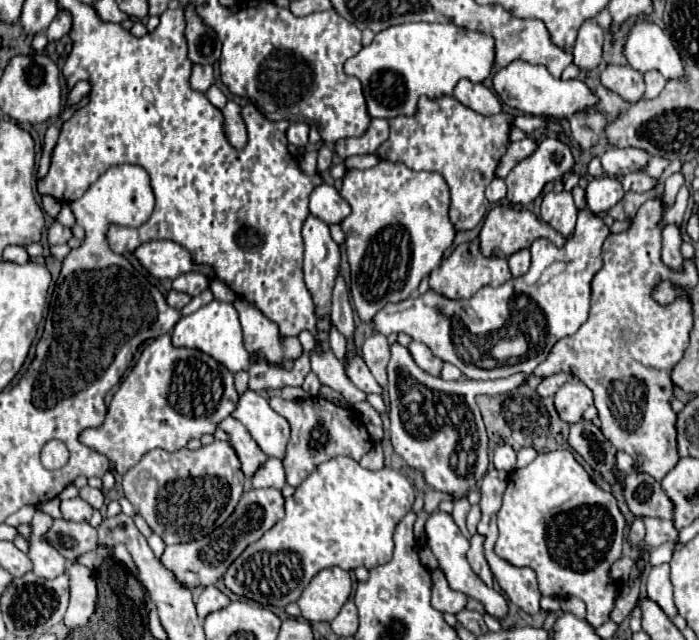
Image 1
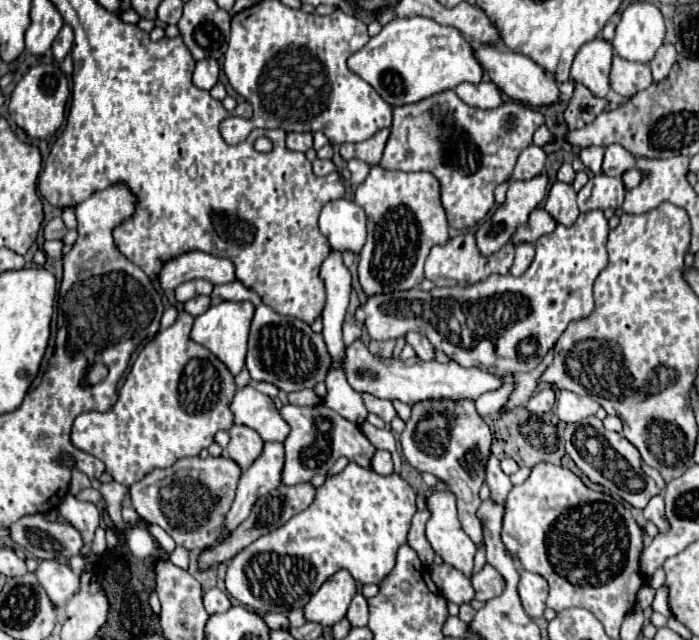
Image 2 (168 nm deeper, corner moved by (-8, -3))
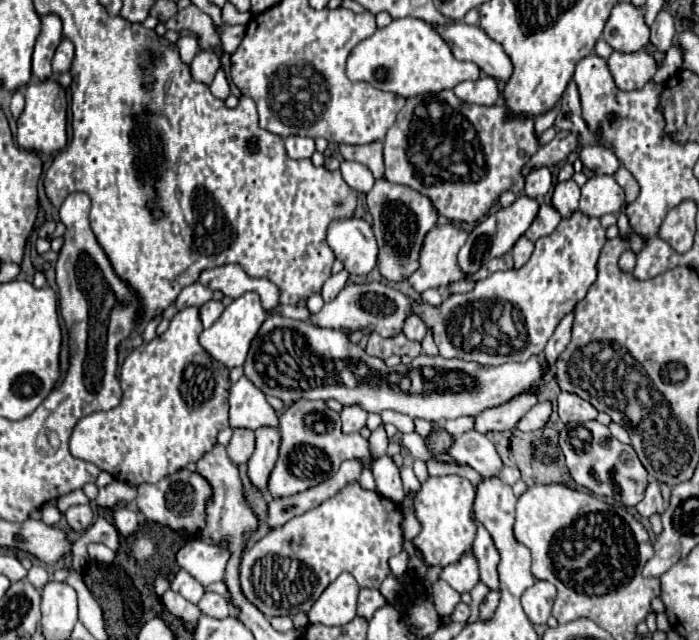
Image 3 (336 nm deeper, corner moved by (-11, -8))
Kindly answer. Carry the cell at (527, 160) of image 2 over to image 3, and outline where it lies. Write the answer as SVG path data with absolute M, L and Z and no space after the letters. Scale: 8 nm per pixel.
M540 168L540 170L530 172L526 176L526 190L524 190L524 194L528 198L538 200L538 198L542 198L550 190L550 186L552 186L552 182L550 182L550 170L548 168Z

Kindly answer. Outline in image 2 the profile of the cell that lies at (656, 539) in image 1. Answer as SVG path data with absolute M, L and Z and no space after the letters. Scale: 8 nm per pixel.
M657 495L649 501L649 505L643 509L645 519L653 521L659 529L659 533L667 533L669 531L669 521L665 519L665 509L663 509L663 497Z

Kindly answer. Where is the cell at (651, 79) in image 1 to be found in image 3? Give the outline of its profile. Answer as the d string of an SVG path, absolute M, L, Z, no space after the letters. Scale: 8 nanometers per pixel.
M662 8L662 10L658 12L654 24L650 26L650 42L652 42L658 50L662 50L662 52L666 52L666 50L672 46L672 42L674 42L676 30L674 30L674 24L672 24L672 22L674 22L674 20L672 20L672 14L670 14L666 8Z

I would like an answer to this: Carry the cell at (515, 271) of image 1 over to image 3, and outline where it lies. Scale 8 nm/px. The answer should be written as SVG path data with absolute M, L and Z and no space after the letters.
M520 236L520 238L518 238L518 242L516 242L514 248L512 248L514 268L522 268L522 266L528 262L528 258L532 256L532 248L534 248L534 244L532 244L526 236Z

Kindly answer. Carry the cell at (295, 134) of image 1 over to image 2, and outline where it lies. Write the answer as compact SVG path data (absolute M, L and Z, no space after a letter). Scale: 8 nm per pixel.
M287 133L287 147L293 151L307 151L313 147L313 135L311 133Z

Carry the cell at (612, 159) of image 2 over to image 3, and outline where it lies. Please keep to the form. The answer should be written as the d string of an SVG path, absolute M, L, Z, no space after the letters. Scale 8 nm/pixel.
M586 144L580 150L580 160L584 164L584 168L592 170L594 174L614 174L616 168L620 166L616 154L600 144Z

